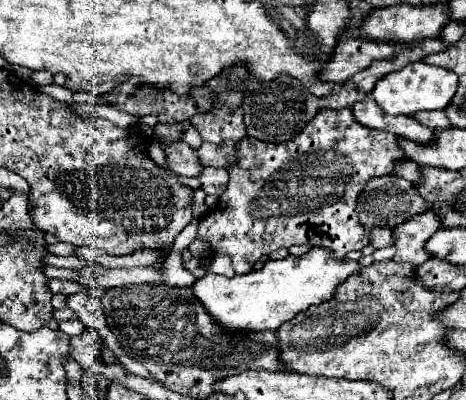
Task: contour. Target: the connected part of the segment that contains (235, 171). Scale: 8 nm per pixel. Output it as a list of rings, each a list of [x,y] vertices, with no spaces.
[[[324,109],[300,131],[300,135],[286,143],[268,143],[244,137],[236,145],[234,159],[236,161],[226,167],[230,181],[226,191],[220,195],[220,209],[216,209],[216,215],[206,215],[198,221],[198,239],[210,243],[214,253],[228,255],[236,275],[242,275],[248,273],[262,255],[280,247],[326,247],[336,259],[344,259],[348,251],[358,251],[368,245],[370,233],[358,225],[358,217],[354,215],[356,197],[364,181],[390,175],[394,163],[404,159],[404,153],[396,145],[396,135],[362,127],[354,121],[350,109]]]

